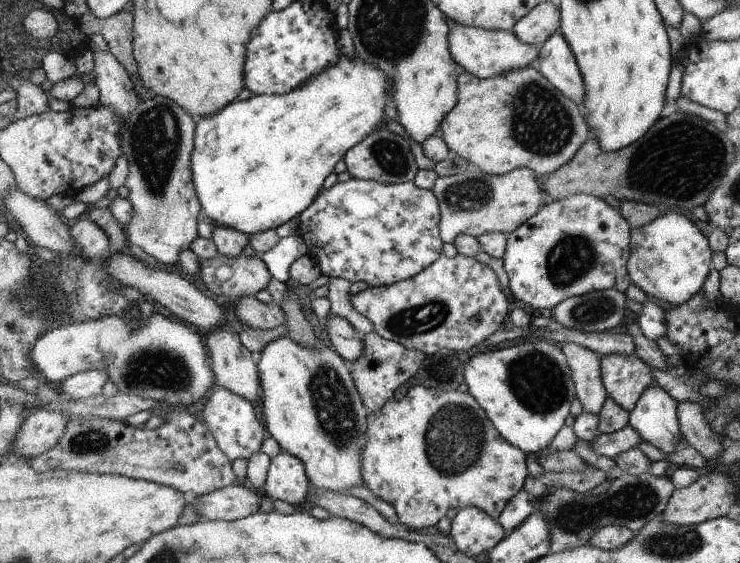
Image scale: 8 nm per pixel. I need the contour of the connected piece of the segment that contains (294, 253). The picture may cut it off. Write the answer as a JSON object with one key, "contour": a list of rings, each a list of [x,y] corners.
{"contour":[[[292,235],[289,237],[283,237],[272,250],[268,250],[266,254],[262,254],[261,258],[267,263],[268,270],[271,271],[276,280],[288,283],[289,268],[292,263],[298,258],[306,255],[308,249],[304,240],[300,235]]]}

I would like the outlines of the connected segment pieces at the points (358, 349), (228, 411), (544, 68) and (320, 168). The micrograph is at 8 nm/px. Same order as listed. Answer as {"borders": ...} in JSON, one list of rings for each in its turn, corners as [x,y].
{"borders":[[[[330,312],[325,318],[325,329],[332,342],[332,348],[348,365],[356,362],[364,354],[364,344],[362,344],[364,334],[354,329],[344,317]]],[[[222,386],[217,387],[205,404],[203,415],[204,422],[212,432],[212,438],[216,440],[218,448],[228,456],[230,462],[233,463],[236,458],[249,459],[252,454],[260,452],[260,445],[264,440],[264,426],[260,424],[252,402],[248,402],[240,394],[234,394],[232,390],[226,390]]],[[[554,32],[540,48],[542,50],[538,52],[535,67],[551,81],[552,86],[558,88],[561,94],[570,98],[582,110],[584,78],[564,35],[561,32]]],[[[356,52],[352,58],[340,56],[338,64],[316,74],[316,78],[312,78],[316,82],[304,82],[302,90],[290,90],[292,94],[252,95],[244,102],[232,101],[220,112],[198,120],[192,172],[204,212],[213,226],[232,228],[252,236],[286,224],[315,201],[324,178],[334,170],[336,162],[346,156],[346,150],[366,134],[372,134],[370,130],[384,116],[386,82],[382,74],[374,70],[376,66],[366,66]]]]}

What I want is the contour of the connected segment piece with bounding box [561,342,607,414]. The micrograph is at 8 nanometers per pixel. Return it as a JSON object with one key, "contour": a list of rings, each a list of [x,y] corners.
{"contour":[[[578,342],[561,345],[567,356],[568,366],[572,370],[576,398],[580,400],[583,412],[588,410],[592,414],[599,414],[607,398],[606,388],[602,384],[602,372],[600,372],[600,360],[603,356],[598,352],[592,352],[590,348],[584,348]]]}

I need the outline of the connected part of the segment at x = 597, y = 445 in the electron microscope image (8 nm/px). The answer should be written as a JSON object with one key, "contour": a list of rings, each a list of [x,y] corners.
{"contour":[[[629,423],[616,433],[596,436],[596,440],[590,442],[590,448],[592,448],[596,454],[603,454],[610,458],[615,457],[617,454],[622,454],[622,452],[636,449],[636,446],[644,443],[644,440],[638,436],[638,432],[636,432],[634,428],[630,428],[630,425]]]}

